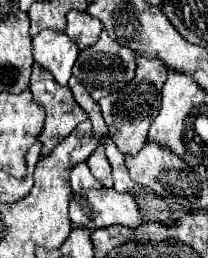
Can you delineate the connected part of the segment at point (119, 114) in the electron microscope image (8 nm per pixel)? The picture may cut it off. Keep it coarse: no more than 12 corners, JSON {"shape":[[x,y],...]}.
{"shape":[[136,54],[126,88],[98,104],[110,138],[136,154],[160,110],[166,64]]}

